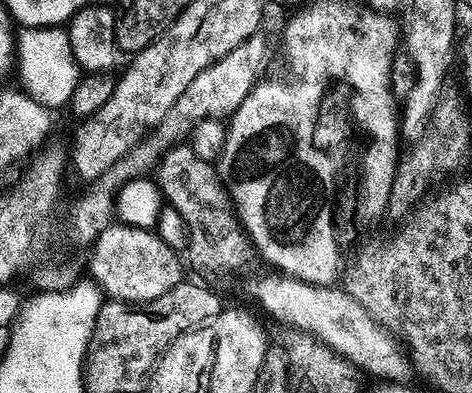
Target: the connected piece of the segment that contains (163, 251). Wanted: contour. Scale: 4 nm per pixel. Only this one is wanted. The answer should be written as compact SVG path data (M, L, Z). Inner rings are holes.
M111 225L95 241L90 255L88 272L91 272L91 279L101 293L115 303L150 306L184 282L179 253L147 229Z

